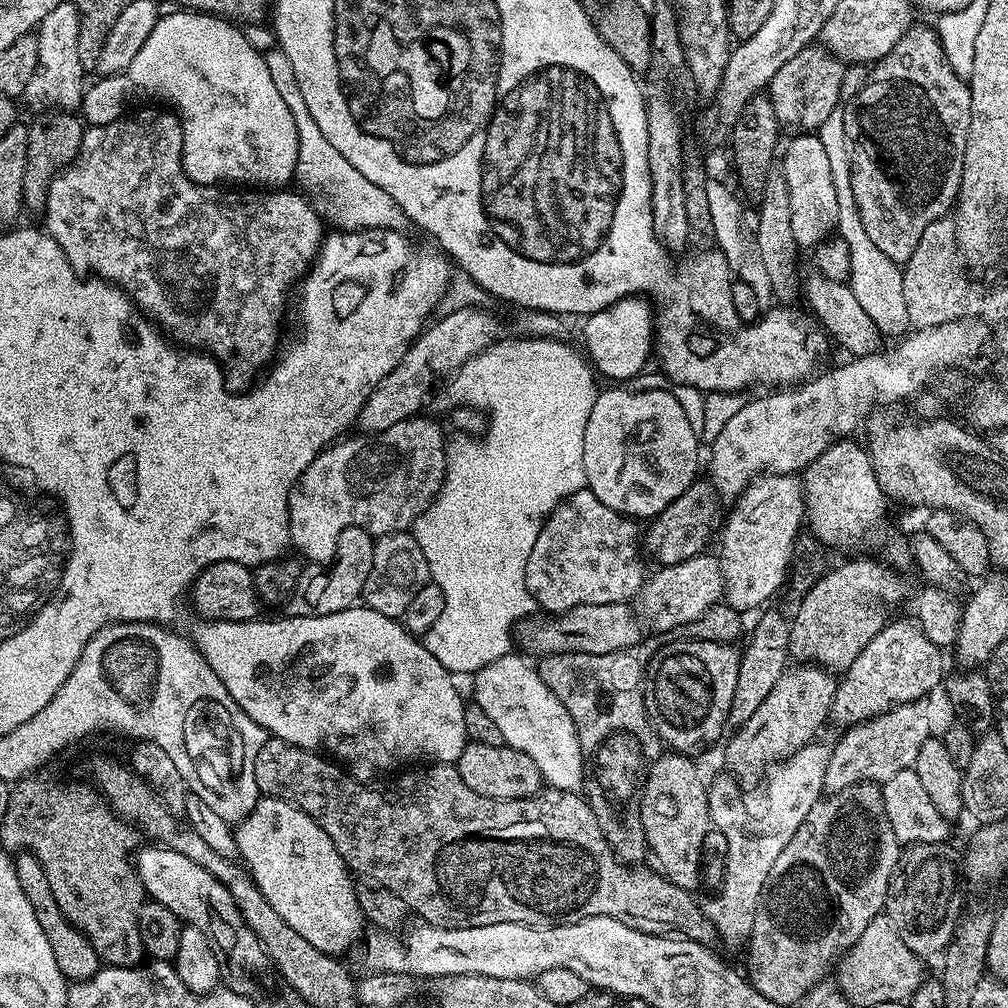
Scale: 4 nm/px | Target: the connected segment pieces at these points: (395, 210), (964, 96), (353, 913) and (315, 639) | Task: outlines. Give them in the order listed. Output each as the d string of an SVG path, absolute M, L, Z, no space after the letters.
M272 46L269 52L265 51L263 58L266 62L266 70L270 70L270 79L274 81L274 87L278 90L278 94L282 94L282 102L286 102L290 114L294 114L294 126L298 132L296 173L299 180L301 179L310 188L326 186L333 208L332 214L341 229L355 231L362 228L378 228L403 231L408 219L394 198L391 198L390 194L380 186L375 186L370 179L358 174L358 170L350 166L350 162L342 158L342 154L334 150L330 142L326 142L318 122L314 122L310 109L306 107L306 102L302 98L302 90L298 86L298 77L294 74L294 66L290 63L290 58L286 58L286 54L278 46Z
M913 26L909 28L908 32L902 34L900 41L890 50L890 54L882 57L873 68L876 69L872 72L872 80L866 81L861 86L860 93L849 102L848 108L843 109L844 138L852 174L852 193L854 194L854 202L858 206L862 226L866 226L866 234L870 234L870 242L874 242L874 246L878 246L878 250L882 250L882 254L886 254L886 258L890 258L895 264L902 266L908 261L910 254L914 254L914 249L918 247L918 238L922 238L922 230L926 230L926 226L930 226L930 222L945 217L960 195L960 179L964 169L966 138L968 137L970 118L972 117L972 90L965 81L964 84L960 81L963 80L961 73L948 67L948 58L944 54L944 47L940 45L940 37L936 35L936 29L932 26L928 26L928 28Z
M264 796L257 800L250 814L235 825L234 833L236 851L243 867L258 886L262 898L266 898L266 902L274 906L278 918L282 918L282 922L286 922L290 930L302 934L302 938L306 938L310 946L335 957L339 957L340 952L346 951L359 938L360 931L366 927L366 921L358 906L357 885L352 884L353 877L344 859L338 854L334 842L330 842L326 830L322 830L322 826L318 826L314 818L310 818L290 802Z
M353 606L348 609L346 619L348 624L336 624L340 622L325 622L320 618L283 618L284 620L272 620L267 624L264 618L255 620L205 620L197 619L197 624L192 628L191 643L204 656L204 661L218 674L222 686L238 702L238 706L258 726L264 728L269 737L277 740L285 740L299 748L315 750L321 754L327 754L346 765L347 771L356 779L365 782L371 781L379 772L391 773L395 764L400 766L427 766L430 764L455 764L460 757L466 737L464 734L464 705L460 700L460 692L456 689L453 677L438 662L438 658L421 654L418 648L417 637L413 636L399 619L393 618L389 613L376 612L367 606Z

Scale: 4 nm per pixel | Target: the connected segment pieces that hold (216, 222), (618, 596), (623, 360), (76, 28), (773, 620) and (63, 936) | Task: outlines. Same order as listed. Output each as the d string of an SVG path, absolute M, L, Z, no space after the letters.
M160 106L141 108L144 109L133 116L125 114L114 122L91 126L85 131L79 154L50 184L48 197L42 209L42 215L48 219L46 231L58 242L58 246L62 246L66 258L77 273L91 274L122 288L137 309L177 345L210 354L213 360L220 361L226 379L233 389L247 389L253 383L252 375L259 368L267 369L277 355L276 335L280 332L280 319L284 316L284 303L288 300L287 288L292 283L295 285L311 269L316 257L320 255L326 227L324 228L323 222L320 221L319 214L302 197L294 192L284 192L288 190L225 190L211 184L195 184L184 173L182 162L184 128L180 125L180 117L175 111L165 110Z
M587 490L563 500L544 521L538 542L534 542L534 550L530 550L530 558L526 562L526 586L537 605L545 613L559 614L574 610L574 606L622 604L631 601L631 596L632 599L639 597L646 571L643 562L636 560L636 548L638 552L642 540L641 529L636 529L636 524L635 519L625 518L621 513L610 510L610 506L598 502L598 498Z
M639 295L627 296L587 317L583 324L583 351L592 368L608 382L635 381L649 367L648 355L651 357L654 352L654 308L647 299Z
M62 2L42 18L35 33L38 42L38 66L30 84L26 86L23 99L35 110L76 110L80 107L86 91L86 70L78 58L80 41L80 12L75 3Z
M780 612L759 613L760 621L752 628L752 637L748 645L743 645L740 653L740 665L738 666L738 682L734 686L734 698L728 711L727 723L732 726L745 724L750 719L750 714L762 706L762 701L774 690L774 682L789 667L788 655L788 626L790 623L787 615Z
M28 852L19 853L14 860L18 883L22 885L22 894L30 898L30 907L33 908L38 918L38 926L46 934L46 942L50 942L50 950L54 954L54 962L58 962L58 970L62 970L64 979L69 982L89 980L96 972L100 971L102 961L90 946L86 934L82 934L76 927L64 917L62 910L58 910L58 901L54 899L54 893L50 890L50 882L46 878L46 870L42 870L42 862L34 858Z

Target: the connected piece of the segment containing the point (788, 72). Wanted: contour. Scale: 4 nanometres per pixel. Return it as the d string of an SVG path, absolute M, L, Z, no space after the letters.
M809 46L794 54L794 58L790 58L790 62L786 62L782 70L774 74L766 89L766 98L774 106L774 114L781 129L789 128L789 133L792 134L812 134L819 130L822 122L826 122L826 118L837 111L839 104L836 103L839 102L840 91L844 88L844 68L846 69L845 61L836 59L831 52L824 51L820 46Z

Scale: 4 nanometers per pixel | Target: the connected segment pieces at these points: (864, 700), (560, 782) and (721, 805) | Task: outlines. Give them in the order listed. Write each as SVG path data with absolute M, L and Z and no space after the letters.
M905 618L896 620L893 624L892 621L885 623L883 630L874 634L874 638L870 638L866 650L862 650L862 654L858 654L858 658L854 658L852 665L839 677L836 697L830 711L831 719L844 724L843 726L861 724L863 720L868 720L879 712L927 697L929 695L927 692L934 691L939 684L941 687L946 676L944 660L940 656L943 656L941 649L937 648L934 642L930 642L930 638L926 638L924 629L915 620Z
M511 652L477 671L473 701L492 719L504 743L526 754L538 766L541 779L555 791L575 792L586 778L576 724L561 700L542 682L539 671L526 664L521 655Z
M813 742L799 748L793 756L783 757L779 762L773 763L767 769L763 777L764 789L760 796L753 800L744 800L740 793L740 788L732 780L720 776L716 781L707 785L708 790L708 815L714 821L714 828L724 835L724 844L728 849L724 852L724 881L720 884L720 893L716 900L703 905L704 916L712 923L715 935L724 939L724 944L728 948L743 949L747 945L750 934L754 930L754 914L758 910L760 895L764 889L766 878L770 874L770 866L774 866L774 858L782 854L786 842L794 838L798 826L810 814L814 802L818 802L822 795L824 779L826 778L826 766L830 755L829 745L821 742Z

